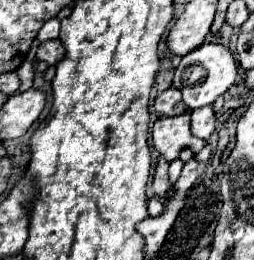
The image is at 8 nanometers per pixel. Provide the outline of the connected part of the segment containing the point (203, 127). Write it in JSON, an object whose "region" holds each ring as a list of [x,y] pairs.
{"region":[[[211,105],[191,111],[191,131],[199,139],[209,139],[209,135],[215,131],[215,113]]]}

